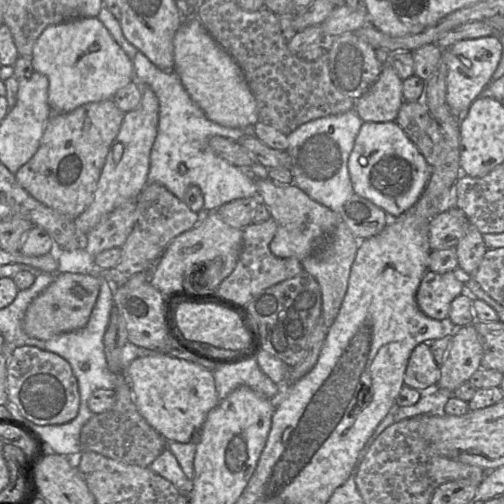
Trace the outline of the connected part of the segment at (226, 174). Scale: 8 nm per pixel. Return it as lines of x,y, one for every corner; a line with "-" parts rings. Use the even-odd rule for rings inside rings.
106,6
102,7
97,18
133,60
134,80
141,86
150,87
159,100
158,133
150,154
148,183
163,185
180,200
184,200
189,186
198,186
204,197
203,209
198,212
200,218
205,216
206,211
215,211
231,201
258,197
254,179
268,179
269,169
260,163
254,163
250,168
240,168
218,157
209,147
209,139
221,135
218,130
211,130
214,129
210,128
212,124
201,117
203,110
191,99
177,73
158,68
134,47
124,36
120,21

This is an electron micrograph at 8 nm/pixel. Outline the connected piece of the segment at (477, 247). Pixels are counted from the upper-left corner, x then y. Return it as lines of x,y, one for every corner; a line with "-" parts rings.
470,223
465,235
455,247
458,267
473,277
487,250
483,234

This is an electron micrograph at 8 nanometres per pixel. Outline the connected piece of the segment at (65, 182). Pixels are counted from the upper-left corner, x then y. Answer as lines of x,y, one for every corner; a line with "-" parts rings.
113,99
88,103
69,113
54,113
37,152
18,170
16,180
36,200
75,220
93,201
107,155
124,116

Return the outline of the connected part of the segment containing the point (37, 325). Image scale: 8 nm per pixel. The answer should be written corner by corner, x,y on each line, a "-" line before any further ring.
55,274
54,281
27,308
23,321
25,333
32,338
49,340
56,335
85,327
97,301
100,285
97,274

